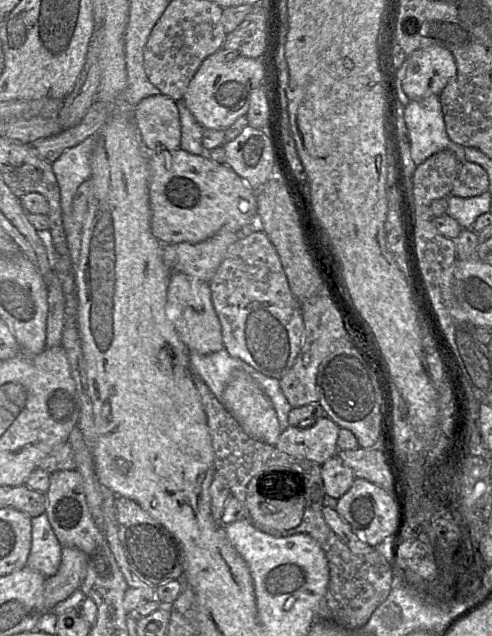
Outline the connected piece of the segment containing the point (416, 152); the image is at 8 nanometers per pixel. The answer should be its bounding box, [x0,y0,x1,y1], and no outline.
[404,95,465,166]

